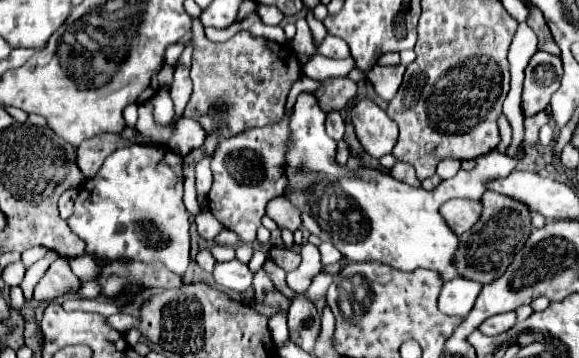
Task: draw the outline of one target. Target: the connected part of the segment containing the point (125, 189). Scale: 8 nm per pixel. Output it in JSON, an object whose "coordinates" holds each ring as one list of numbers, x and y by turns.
{"coordinates":[[161,144,117,148,95,178,81,186,67,224,85,242,85,254,69,258,73,274,81,280,97,280,103,264,115,260,161,262,183,276,191,262,191,212,183,204,183,158]]}

